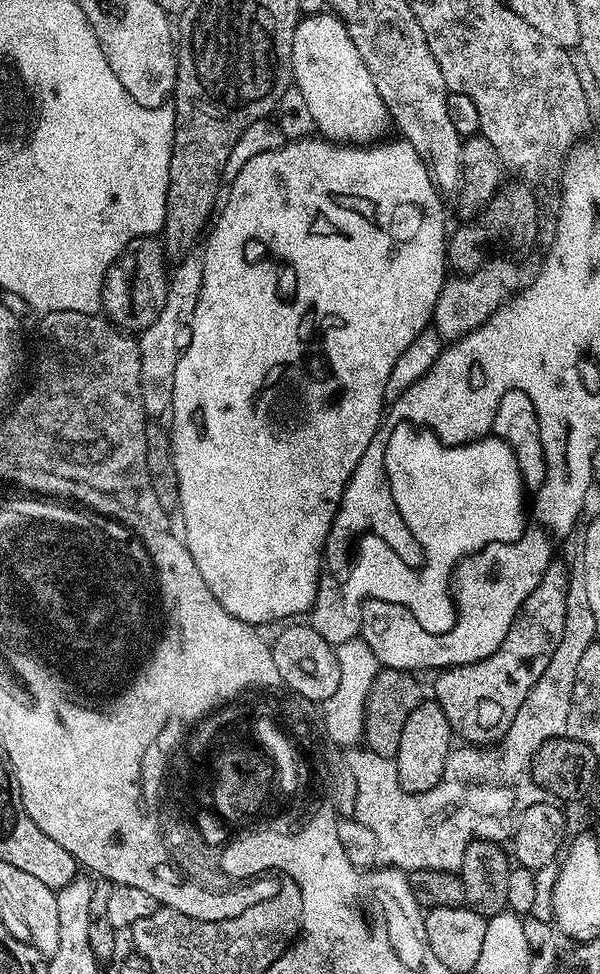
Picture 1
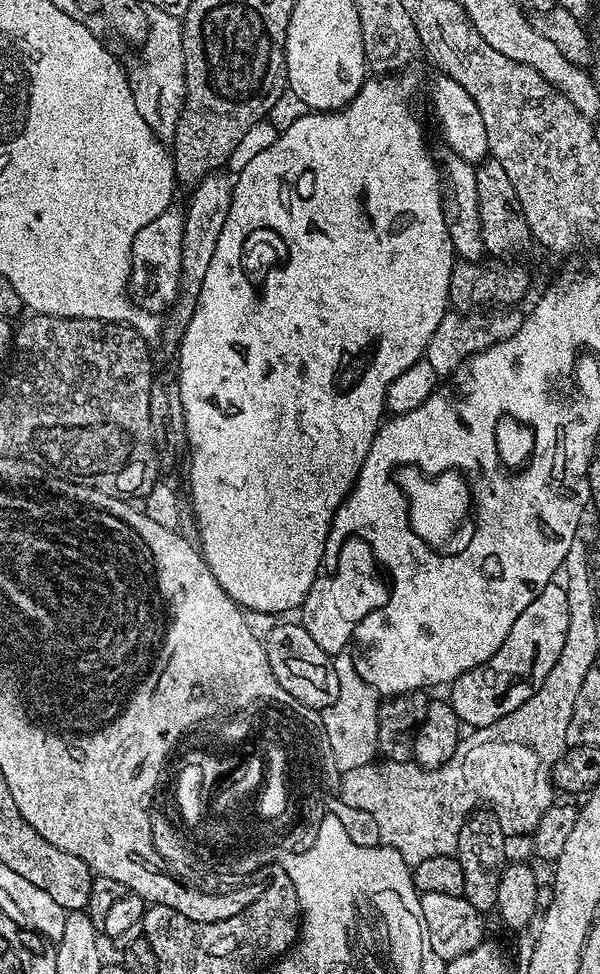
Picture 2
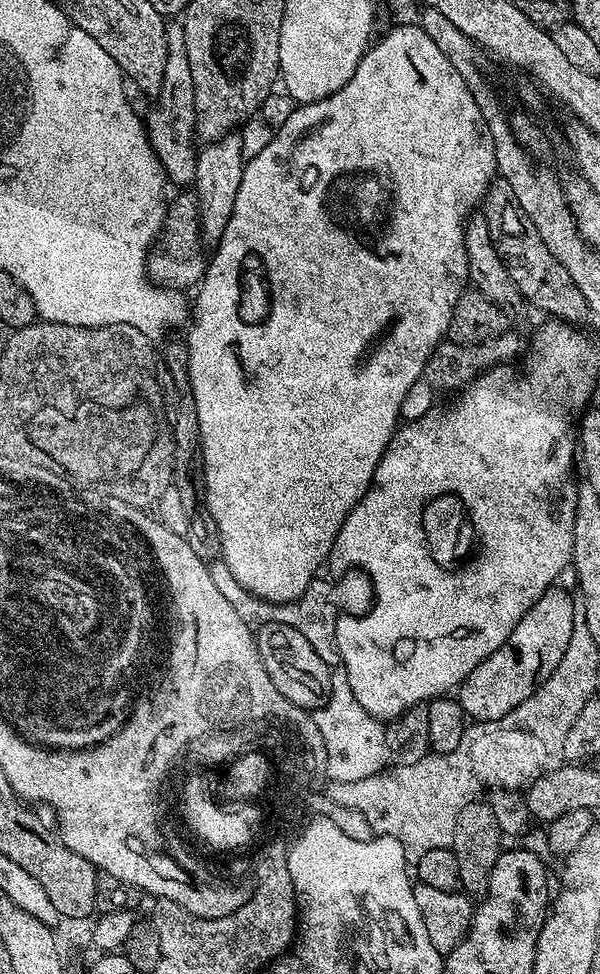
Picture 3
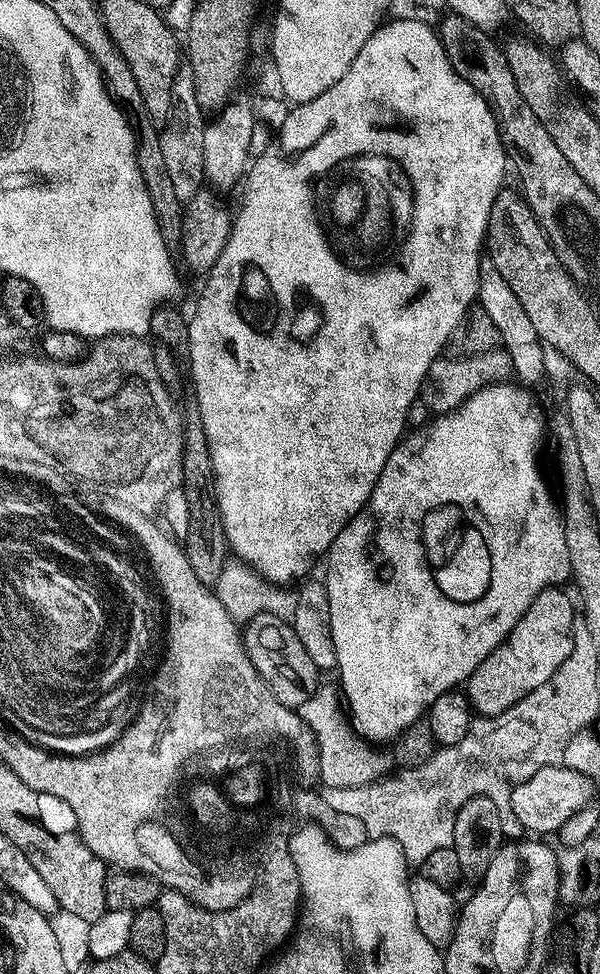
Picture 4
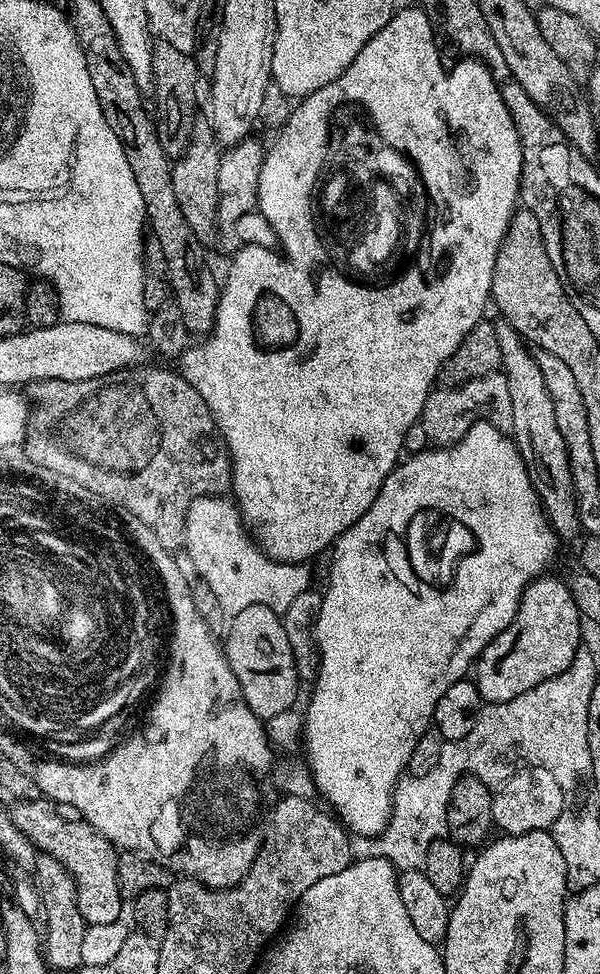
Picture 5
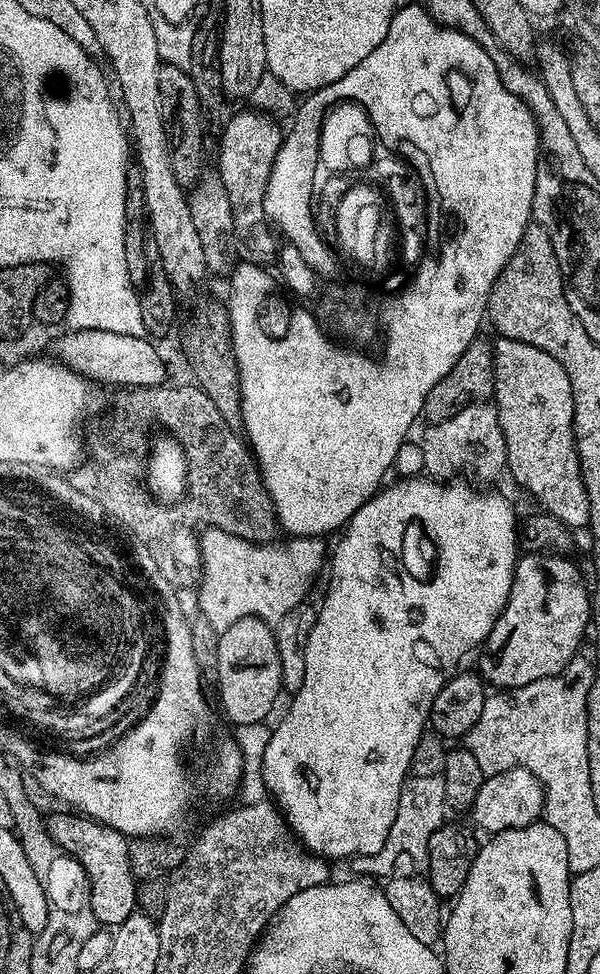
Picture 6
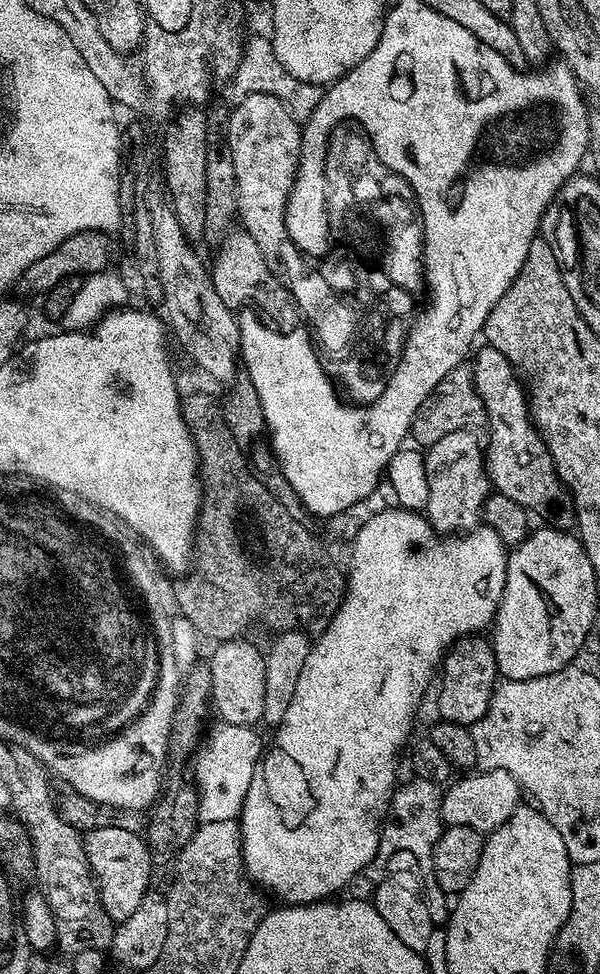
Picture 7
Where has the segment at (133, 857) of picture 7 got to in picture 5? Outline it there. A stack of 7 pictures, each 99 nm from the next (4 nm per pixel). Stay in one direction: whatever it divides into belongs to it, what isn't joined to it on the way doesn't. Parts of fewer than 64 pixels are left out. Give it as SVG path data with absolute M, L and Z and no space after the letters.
M47 798L32 803L13 803L10 811L14 826L18 826L18 830L30 838L32 845L41 853L56 858L69 872L76 887L78 910L87 925L106 926L106 922L121 919L120 911L123 908L125 911L126 900L118 886L118 852L101 832L94 830L94 826L85 820L65 814Z

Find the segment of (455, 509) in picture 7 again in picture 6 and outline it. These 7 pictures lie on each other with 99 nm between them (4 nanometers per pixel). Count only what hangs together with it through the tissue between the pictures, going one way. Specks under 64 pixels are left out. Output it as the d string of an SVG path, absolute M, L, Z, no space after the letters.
M477 402L463 408L454 418L446 418L437 424L425 427L424 438L419 441L425 458L424 472L437 482L448 482L453 478L460 478L463 472L473 472L480 480L492 480L499 472L506 468L508 455L506 454L506 440L502 434L502 426L498 422L495 403Z

